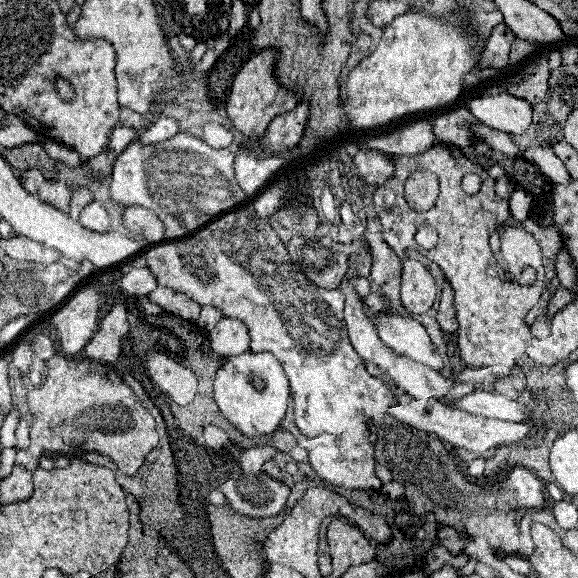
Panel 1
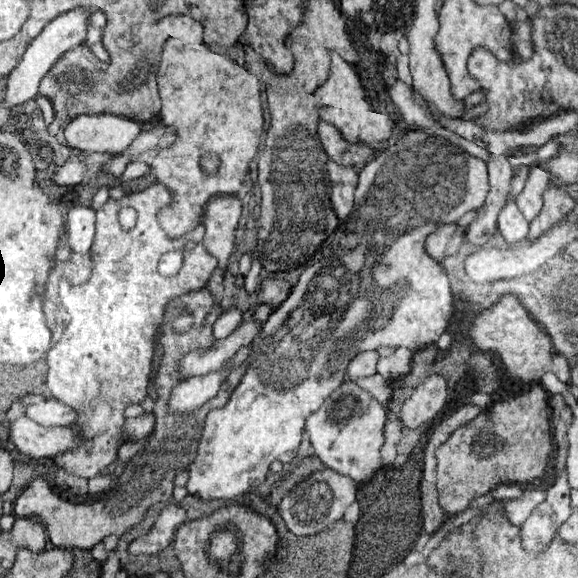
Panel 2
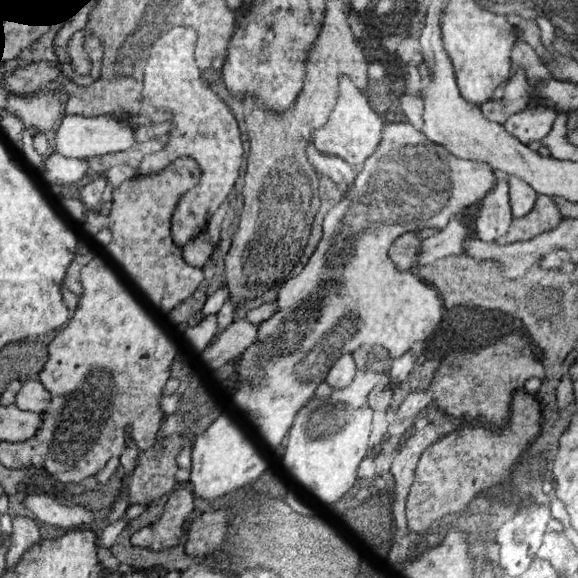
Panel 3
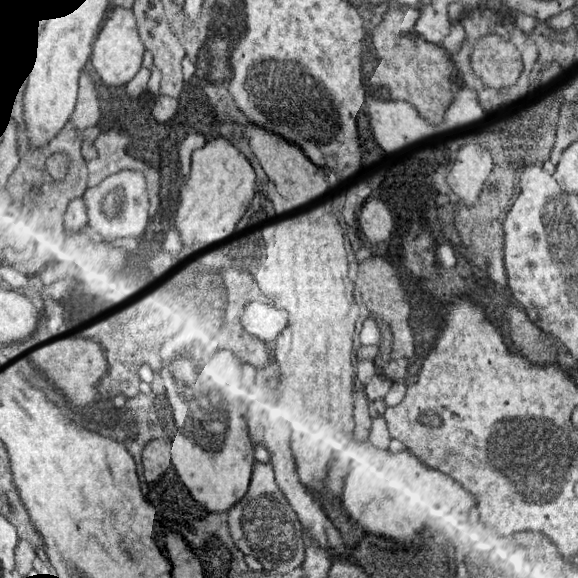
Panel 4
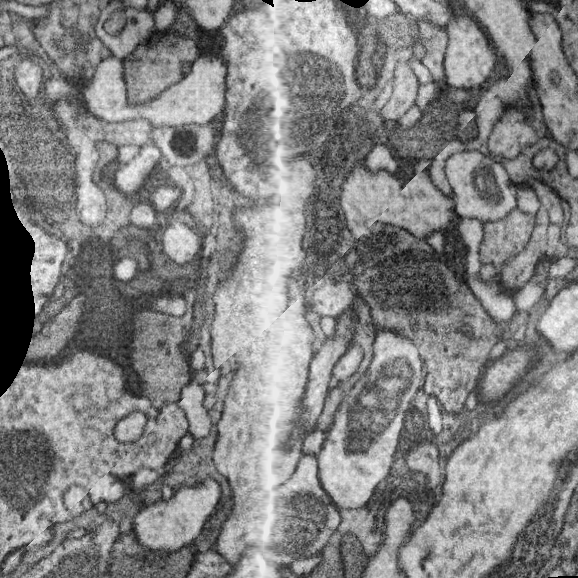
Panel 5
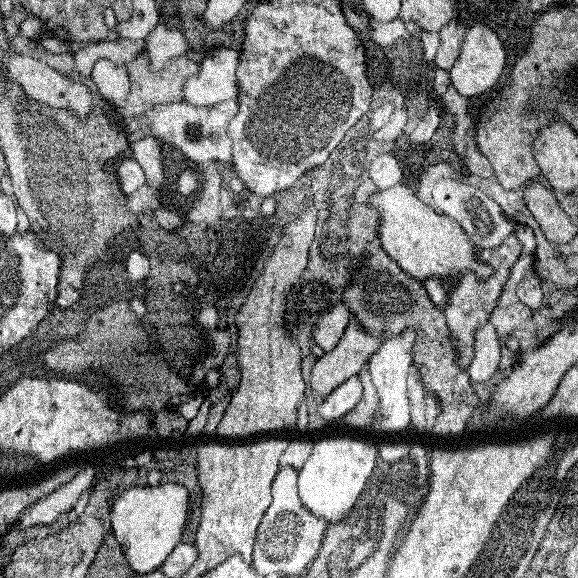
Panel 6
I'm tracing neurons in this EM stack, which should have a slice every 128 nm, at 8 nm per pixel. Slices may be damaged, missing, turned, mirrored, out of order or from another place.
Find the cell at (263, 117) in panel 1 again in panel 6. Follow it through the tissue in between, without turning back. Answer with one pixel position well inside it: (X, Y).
(425, 244)

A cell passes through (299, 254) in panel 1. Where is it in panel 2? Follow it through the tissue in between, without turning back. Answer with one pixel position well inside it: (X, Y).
(273, 292)

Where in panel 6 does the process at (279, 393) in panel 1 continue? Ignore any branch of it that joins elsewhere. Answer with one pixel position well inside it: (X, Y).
(345, 454)

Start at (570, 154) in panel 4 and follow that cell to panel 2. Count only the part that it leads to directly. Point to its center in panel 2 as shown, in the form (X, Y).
(68, 31)

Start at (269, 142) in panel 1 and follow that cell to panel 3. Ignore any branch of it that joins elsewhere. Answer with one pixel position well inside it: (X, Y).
(335, 167)

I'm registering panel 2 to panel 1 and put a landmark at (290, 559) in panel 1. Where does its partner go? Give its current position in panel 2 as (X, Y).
(280, 563)

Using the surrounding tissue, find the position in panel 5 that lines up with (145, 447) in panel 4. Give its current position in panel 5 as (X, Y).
(435, 457)

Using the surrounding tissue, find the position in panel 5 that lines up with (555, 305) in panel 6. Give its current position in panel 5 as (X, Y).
(563, 271)

